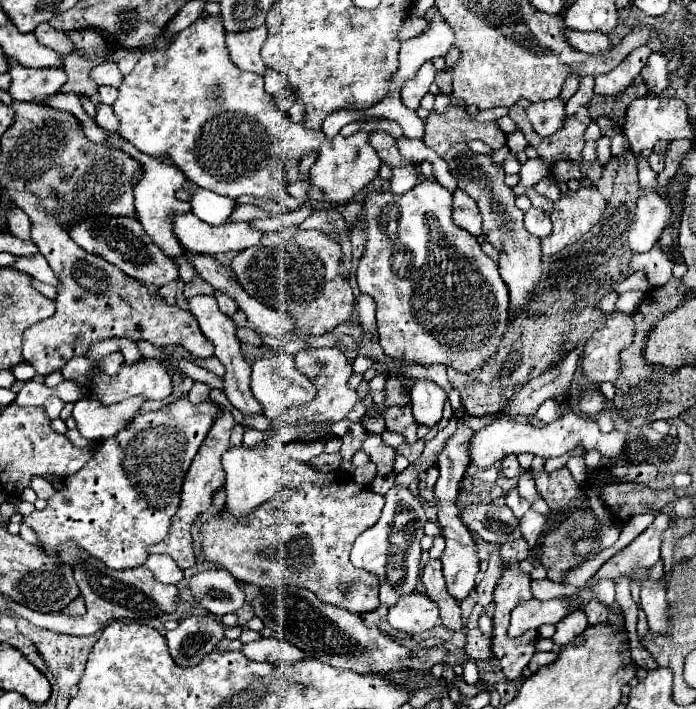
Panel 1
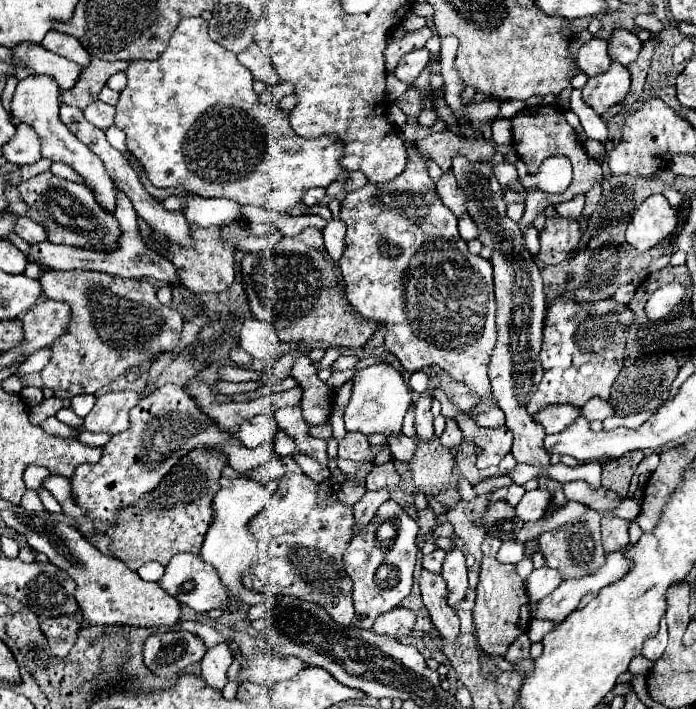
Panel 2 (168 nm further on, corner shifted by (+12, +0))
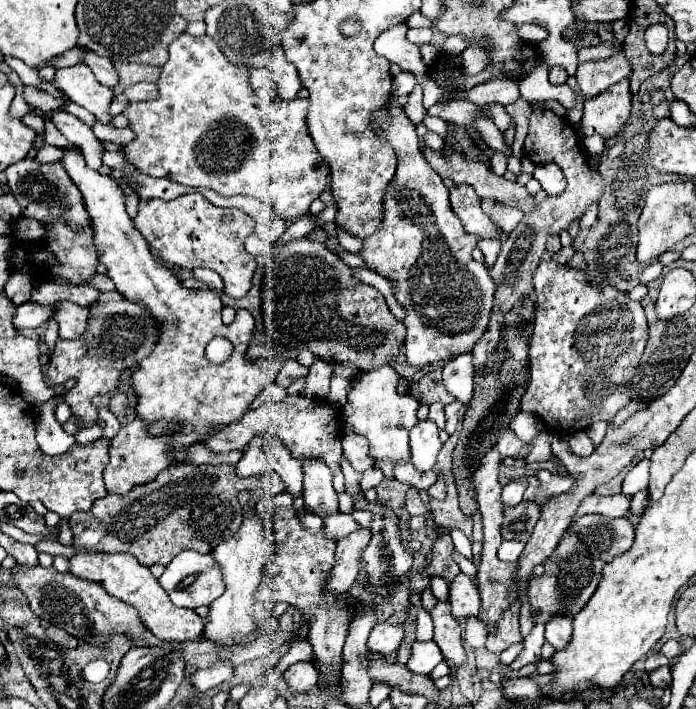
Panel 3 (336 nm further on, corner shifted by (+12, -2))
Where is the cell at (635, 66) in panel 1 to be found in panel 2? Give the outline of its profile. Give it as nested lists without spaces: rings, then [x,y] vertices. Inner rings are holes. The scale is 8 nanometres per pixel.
[[[612,62],[612,66],[600,74],[588,78],[582,88],[582,100],[596,110],[596,114],[604,114],[610,106],[618,104],[630,90],[630,72],[626,66]]]

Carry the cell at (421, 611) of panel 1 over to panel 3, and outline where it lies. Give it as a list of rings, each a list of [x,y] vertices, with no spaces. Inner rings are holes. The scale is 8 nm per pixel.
[[[392,622],[376,624],[368,638],[368,650],[390,656],[398,650],[402,636],[404,636],[404,628],[400,624],[392,624]]]

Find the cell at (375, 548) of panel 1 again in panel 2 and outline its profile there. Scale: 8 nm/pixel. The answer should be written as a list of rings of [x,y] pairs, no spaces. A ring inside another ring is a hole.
[[[394,500],[382,504],[366,528],[362,528],[348,548],[344,550],[344,568],[354,582],[354,606],[356,606],[356,626],[372,628],[374,620],[398,606],[412,588],[412,572],[416,564],[416,536],[418,524],[398,506]]]

